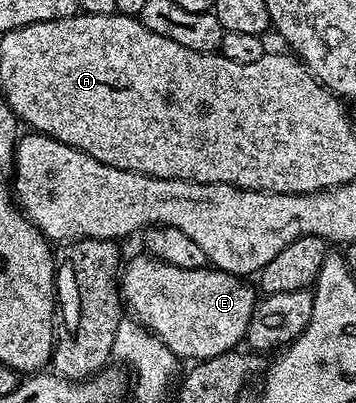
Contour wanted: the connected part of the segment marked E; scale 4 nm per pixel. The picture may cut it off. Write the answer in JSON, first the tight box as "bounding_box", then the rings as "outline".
{"bounding_box":[121,254,257,362],"outline":[[[150,254],[135,256],[124,263],[121,268],[121,295],[133,311],[134,319],[142,322],[150,331],[173,350],[180,361],[198,362],[220,356],[238,349],[244,343],[251,315],[255,313],[257,303],[256,289],[250,288],[248,281],[242,276],[234,276],[221,272],[214,266],[185,270],[173,266],[169,262],[157,259]]]}

